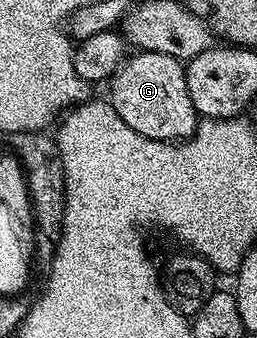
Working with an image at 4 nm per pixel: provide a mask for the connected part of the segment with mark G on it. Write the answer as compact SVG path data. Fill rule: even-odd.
M136 51L133 54L110 78L110 104L114 111L118 111L126 127L134 127L134 131L146 135L146 139L173 143L187 141L196 132L198 114L186 87L184 65L178 59L161 53Z

